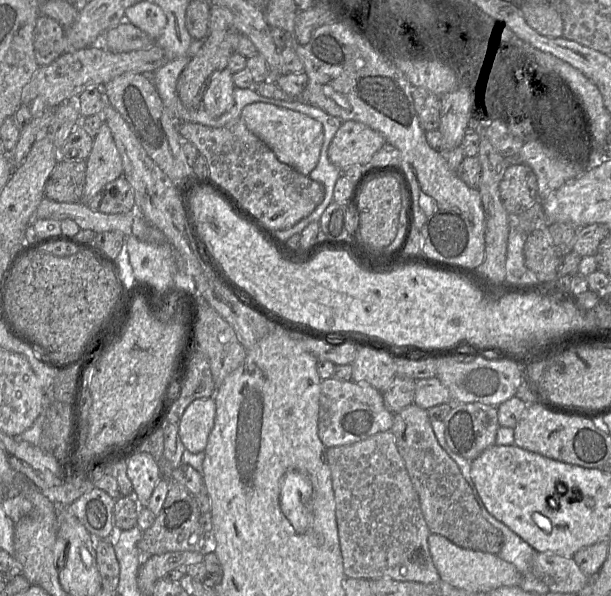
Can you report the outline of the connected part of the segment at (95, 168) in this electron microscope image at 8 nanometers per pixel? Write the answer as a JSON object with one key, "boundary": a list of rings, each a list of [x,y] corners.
{"boundary":[[[105,121],[93,138],[92,150],[86,163],[83,202],[88,203],[107,184],[123,176],[122,158]]]}

